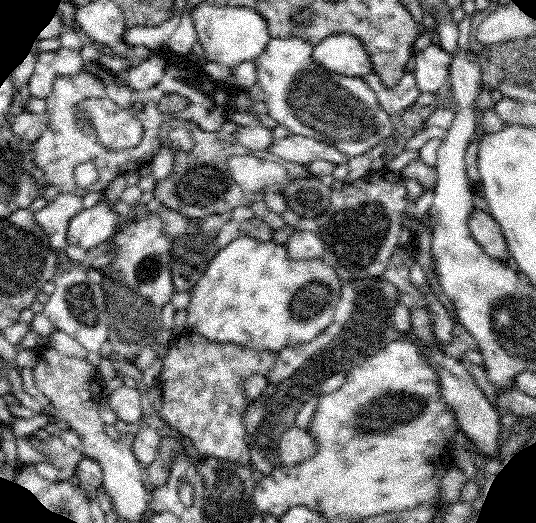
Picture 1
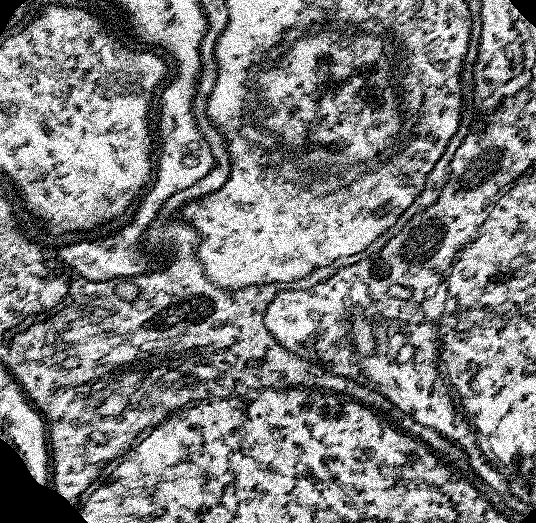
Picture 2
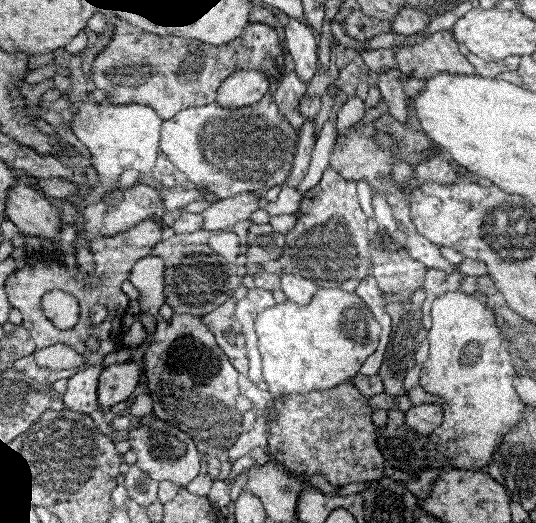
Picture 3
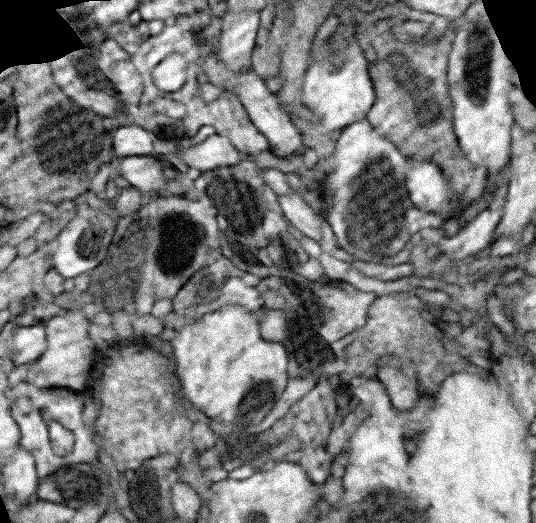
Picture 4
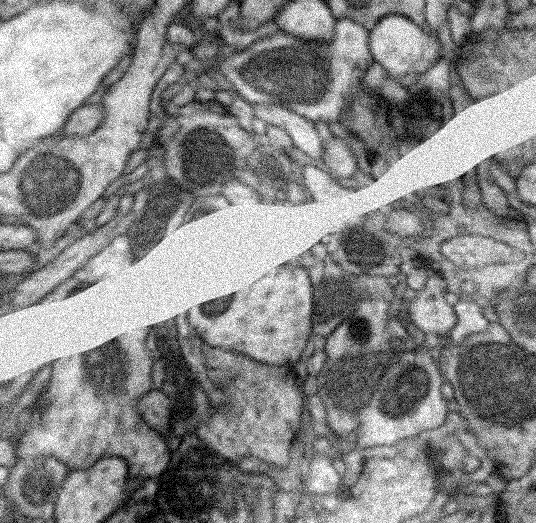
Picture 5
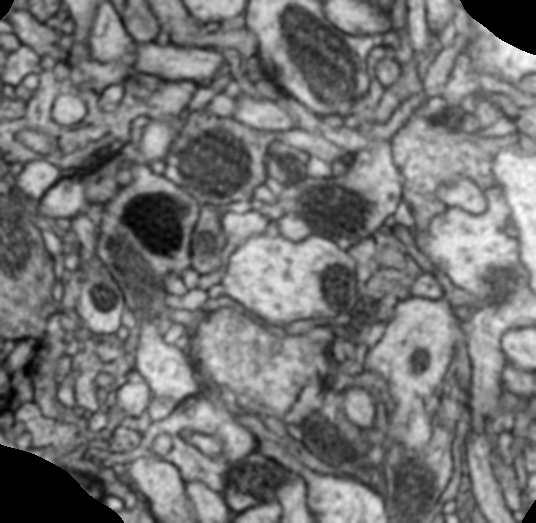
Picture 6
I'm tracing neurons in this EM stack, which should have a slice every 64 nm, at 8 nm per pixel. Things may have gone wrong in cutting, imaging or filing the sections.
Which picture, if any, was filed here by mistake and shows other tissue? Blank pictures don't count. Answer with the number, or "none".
2

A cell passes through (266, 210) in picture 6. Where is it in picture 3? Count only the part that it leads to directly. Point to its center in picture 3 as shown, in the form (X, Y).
(268, 280)

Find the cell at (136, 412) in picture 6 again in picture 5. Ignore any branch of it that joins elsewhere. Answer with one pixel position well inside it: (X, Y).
(323, 479)

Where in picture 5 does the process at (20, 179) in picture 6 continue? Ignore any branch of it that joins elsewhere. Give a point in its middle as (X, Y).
(469, 321)

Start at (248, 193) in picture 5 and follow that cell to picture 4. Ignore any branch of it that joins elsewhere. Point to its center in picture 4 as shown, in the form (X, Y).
(273, 325)

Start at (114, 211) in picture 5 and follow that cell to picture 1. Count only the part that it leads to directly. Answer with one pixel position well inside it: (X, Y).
(442, 324)

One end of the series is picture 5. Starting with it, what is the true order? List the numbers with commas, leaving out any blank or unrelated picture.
5, 1, 3, 4, 6

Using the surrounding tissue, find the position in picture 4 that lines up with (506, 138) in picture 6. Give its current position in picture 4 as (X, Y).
(477, 369)

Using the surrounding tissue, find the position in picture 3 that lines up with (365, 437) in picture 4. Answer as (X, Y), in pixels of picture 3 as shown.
(432, 229)

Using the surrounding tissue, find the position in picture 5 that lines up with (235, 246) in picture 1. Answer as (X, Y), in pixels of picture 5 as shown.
(304, 281)

